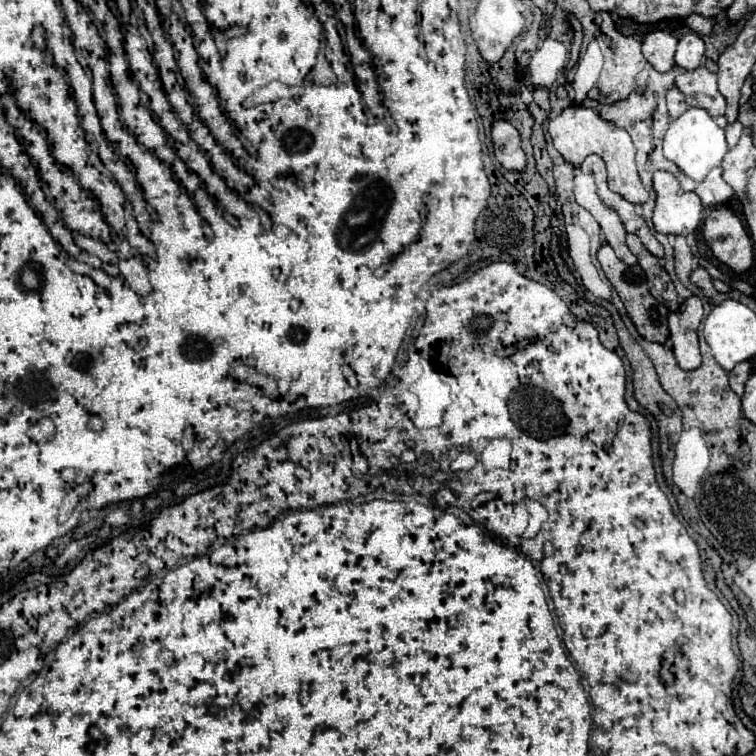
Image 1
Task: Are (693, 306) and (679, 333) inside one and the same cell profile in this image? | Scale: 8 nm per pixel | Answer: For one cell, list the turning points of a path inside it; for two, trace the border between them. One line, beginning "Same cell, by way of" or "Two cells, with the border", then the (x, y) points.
Same cell, by way of (686, 320)

